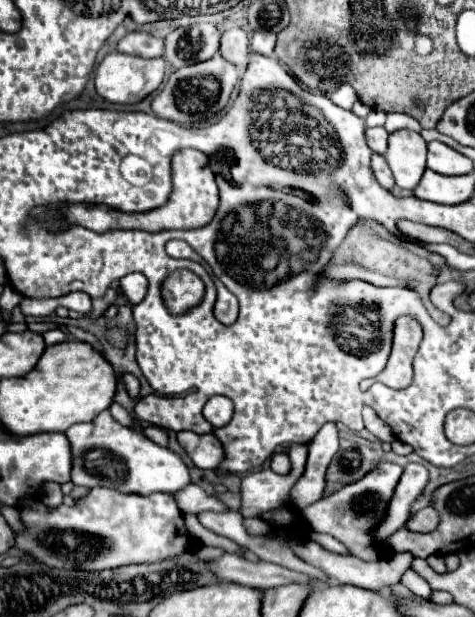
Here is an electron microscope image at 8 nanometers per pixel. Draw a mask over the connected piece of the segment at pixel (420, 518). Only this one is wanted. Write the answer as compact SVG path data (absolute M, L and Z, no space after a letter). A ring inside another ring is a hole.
M428 505L428 507L420 509L418 513L414 513L410 517L410 521L406 523L406 529L420 531L420 533L434 531L434 527L438 527L438 511L434 511L432 505Z

